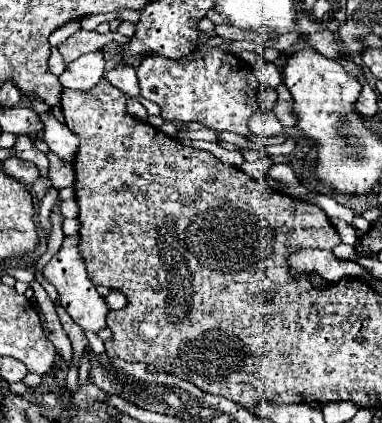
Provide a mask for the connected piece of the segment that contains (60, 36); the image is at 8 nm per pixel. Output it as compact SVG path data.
M75 18L75 20L71 20L71 22L65 22L63 26L59 26L51 36L49 36L49 42L51 42L51 46L61 46L71 34L75 34L77 30L79 30L79 18Z

